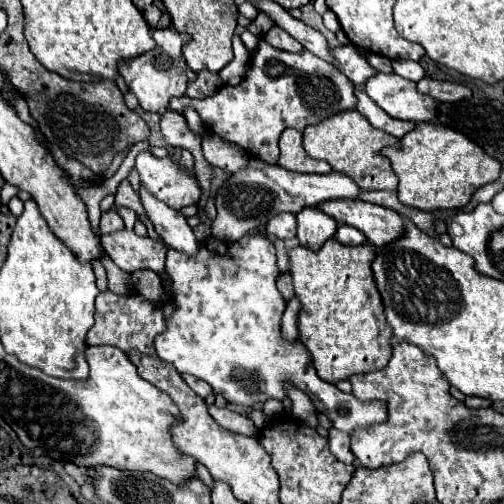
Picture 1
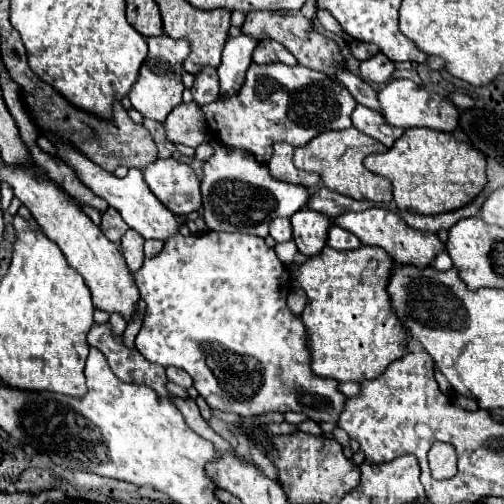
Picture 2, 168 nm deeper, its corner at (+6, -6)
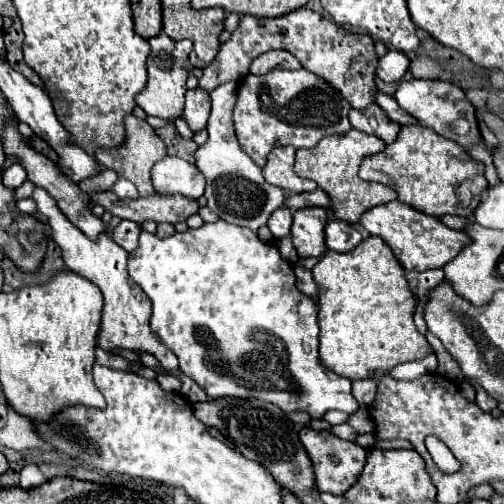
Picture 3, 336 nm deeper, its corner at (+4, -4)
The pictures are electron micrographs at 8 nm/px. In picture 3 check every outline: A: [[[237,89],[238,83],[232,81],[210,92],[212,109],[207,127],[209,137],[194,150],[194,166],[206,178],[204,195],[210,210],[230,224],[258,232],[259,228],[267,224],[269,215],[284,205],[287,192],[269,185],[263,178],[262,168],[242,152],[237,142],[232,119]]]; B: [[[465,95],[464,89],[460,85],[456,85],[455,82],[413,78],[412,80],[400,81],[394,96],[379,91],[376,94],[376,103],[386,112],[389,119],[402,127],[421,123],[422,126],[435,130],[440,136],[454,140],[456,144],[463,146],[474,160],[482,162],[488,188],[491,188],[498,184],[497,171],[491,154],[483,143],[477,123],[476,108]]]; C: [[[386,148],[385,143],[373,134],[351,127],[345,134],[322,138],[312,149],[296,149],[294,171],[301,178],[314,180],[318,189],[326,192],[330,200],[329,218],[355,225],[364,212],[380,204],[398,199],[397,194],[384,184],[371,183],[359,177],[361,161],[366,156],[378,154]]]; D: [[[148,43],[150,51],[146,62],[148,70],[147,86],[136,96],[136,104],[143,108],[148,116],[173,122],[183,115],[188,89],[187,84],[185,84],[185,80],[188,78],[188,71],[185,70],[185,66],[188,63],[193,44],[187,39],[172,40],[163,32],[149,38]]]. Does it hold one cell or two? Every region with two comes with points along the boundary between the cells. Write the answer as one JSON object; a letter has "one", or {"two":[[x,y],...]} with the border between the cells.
{"A":"one","B":{"two":[[394,96],[398,104],[419,123]]},"C":"one","D":"one"}

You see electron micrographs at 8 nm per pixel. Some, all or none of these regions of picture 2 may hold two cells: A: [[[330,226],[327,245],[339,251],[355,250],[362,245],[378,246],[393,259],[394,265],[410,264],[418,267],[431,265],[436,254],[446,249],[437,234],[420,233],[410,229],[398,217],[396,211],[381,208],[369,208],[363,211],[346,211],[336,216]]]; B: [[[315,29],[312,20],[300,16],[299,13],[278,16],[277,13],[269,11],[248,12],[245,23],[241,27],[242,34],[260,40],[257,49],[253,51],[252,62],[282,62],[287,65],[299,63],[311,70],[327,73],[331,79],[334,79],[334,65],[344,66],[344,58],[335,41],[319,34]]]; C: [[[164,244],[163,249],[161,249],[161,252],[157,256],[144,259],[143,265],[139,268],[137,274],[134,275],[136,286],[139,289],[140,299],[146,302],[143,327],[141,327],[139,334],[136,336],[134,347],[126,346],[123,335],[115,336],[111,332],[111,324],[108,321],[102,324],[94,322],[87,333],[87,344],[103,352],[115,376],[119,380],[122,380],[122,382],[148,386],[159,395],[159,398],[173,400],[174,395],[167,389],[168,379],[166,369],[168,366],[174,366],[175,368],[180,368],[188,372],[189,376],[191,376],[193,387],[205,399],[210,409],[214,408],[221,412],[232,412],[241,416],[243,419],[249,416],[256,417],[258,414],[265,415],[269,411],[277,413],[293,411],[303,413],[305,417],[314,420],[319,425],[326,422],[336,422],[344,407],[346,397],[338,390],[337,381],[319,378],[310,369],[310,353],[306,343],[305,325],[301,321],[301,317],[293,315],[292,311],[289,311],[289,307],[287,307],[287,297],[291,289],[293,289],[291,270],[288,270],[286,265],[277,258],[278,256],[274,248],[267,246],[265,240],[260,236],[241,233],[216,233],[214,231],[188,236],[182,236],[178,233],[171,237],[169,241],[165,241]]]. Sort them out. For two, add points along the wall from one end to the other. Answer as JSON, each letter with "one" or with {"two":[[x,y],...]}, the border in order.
{"A":{"two":[[332,225],[338,225],[347,229],[362,244]]},"B":{"two":[[260,40],[264,37],[276,39],[298,62]]},"C":{"two":[[135,346],[146,359],[166,368]]}}

